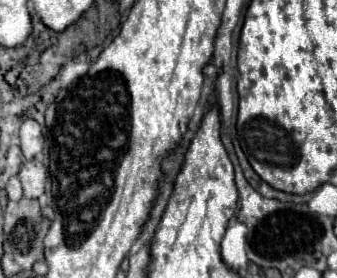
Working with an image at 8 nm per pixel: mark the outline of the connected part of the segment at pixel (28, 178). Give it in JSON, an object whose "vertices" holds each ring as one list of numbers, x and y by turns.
{"vertices":[[36,159,26,161,18,173,18,179,20,179,22,189,24,189,24,197,38,199,40,195,44,195,46,177,48,177,48,171,40,161,36,161]]}

